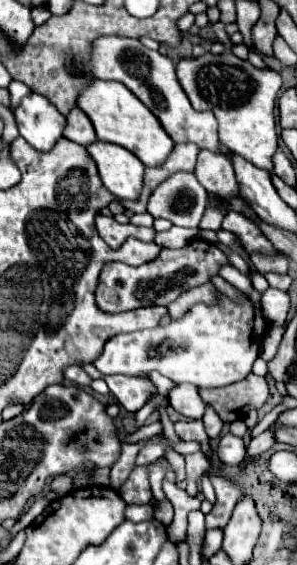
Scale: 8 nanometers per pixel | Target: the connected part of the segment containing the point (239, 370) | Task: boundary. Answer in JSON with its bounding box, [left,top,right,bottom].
[93,288,267,388]

